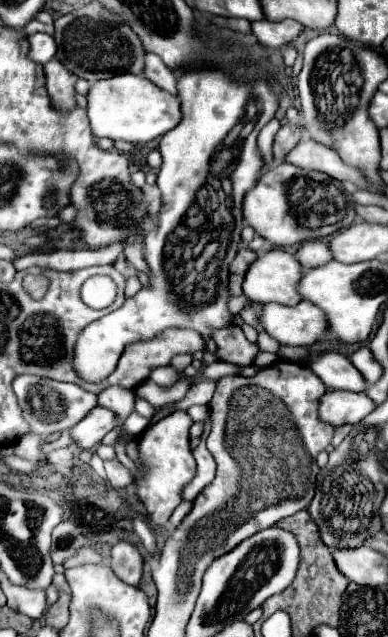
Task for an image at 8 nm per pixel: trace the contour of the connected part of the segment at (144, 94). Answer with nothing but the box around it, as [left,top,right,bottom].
[86,75,180,143]

